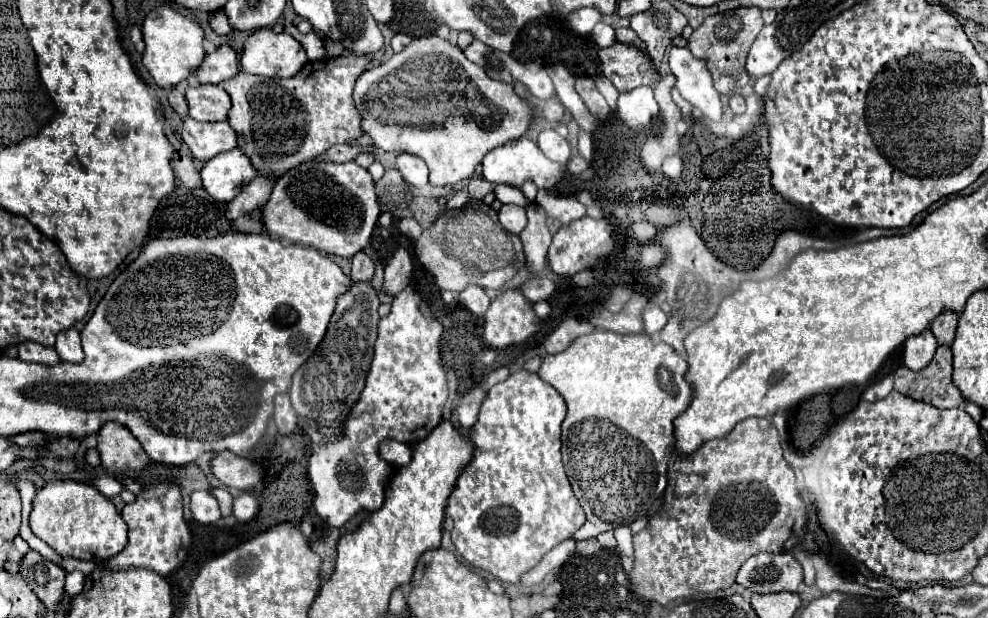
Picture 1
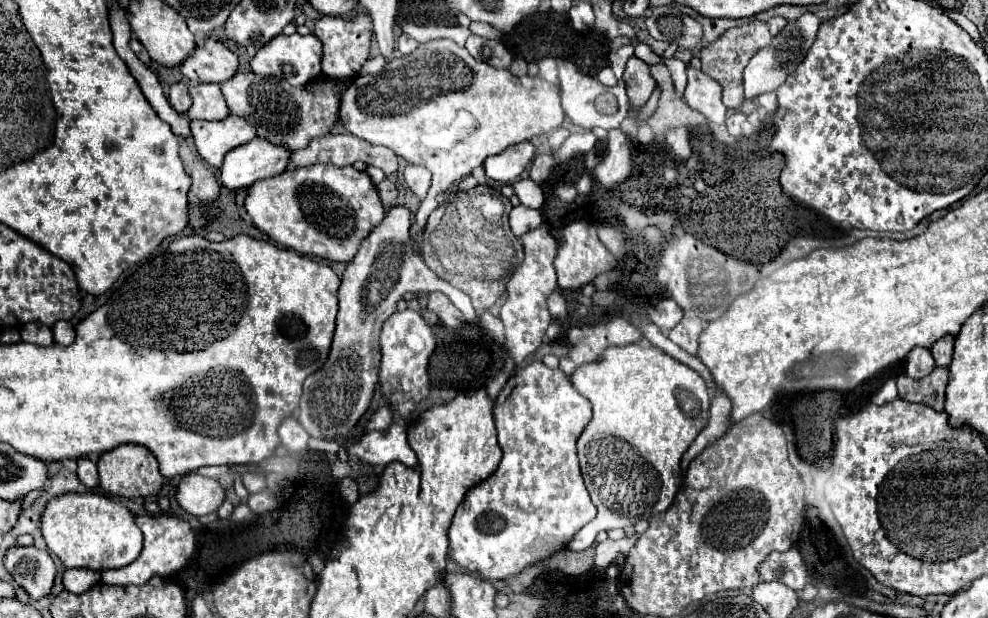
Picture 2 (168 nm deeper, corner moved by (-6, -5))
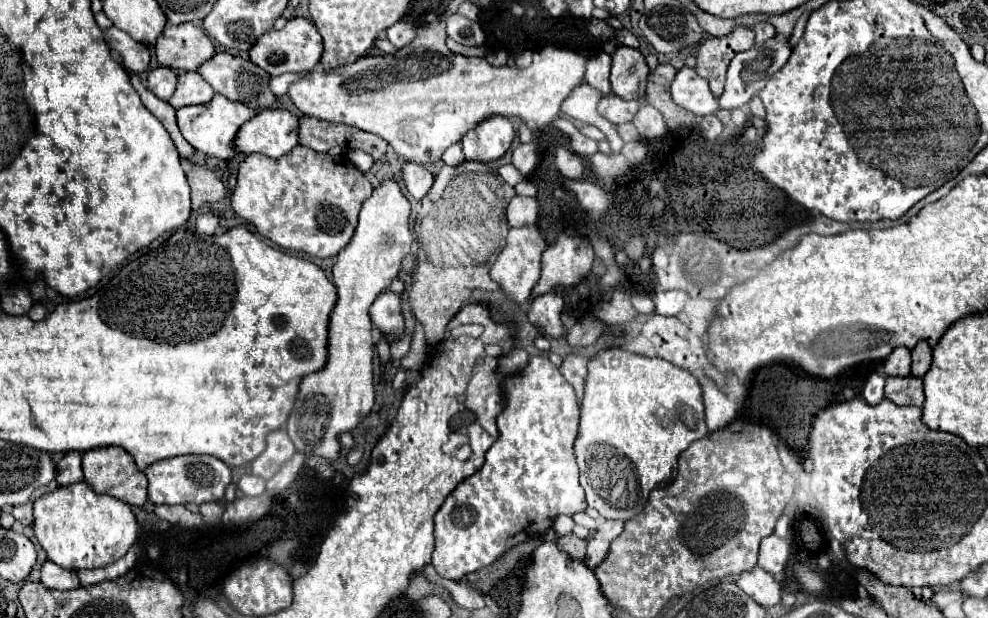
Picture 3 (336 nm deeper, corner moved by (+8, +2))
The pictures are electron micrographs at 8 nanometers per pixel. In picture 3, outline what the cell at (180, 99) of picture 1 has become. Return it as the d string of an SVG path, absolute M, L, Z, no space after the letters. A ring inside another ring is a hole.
M156 67L148 73L146 87L162 101L168 101L176 91L176 73L168 67Z

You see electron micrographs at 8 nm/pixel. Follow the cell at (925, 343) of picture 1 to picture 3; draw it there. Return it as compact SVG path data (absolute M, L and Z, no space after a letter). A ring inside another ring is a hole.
M896 347L890 357L884 361L884 373L886 375L898 375L898 377L906 377L910 375L910 365L912 365L912 357L910 357L910 349L908 347Z

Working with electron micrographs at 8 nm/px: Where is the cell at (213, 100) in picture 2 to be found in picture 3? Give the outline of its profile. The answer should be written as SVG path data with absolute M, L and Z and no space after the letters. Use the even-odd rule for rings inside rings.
M182 73L178 75L178 87L172 99L168 101L174 109L186 107L186 105L204 105L212 101L214 91L212 87L202 79L200 73Z

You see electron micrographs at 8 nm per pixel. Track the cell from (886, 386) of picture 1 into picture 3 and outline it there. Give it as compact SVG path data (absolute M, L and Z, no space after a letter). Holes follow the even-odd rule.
M872 373L866 381L866 387L864 387L864 399L870 403L870 405L876 405L884 399L884 379L886 375L884 373Z

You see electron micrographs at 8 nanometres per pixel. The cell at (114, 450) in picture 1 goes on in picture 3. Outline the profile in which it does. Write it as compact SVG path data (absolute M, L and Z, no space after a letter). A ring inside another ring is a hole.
M98 447L92 451L86 451L82 455L82 469L84 469L84 481L96 491L96 493L108 493L116 499L130 503L130 505L144 505L146 501L146 485L144 471L136 467L136 461L128 451L122 451L122 447Z

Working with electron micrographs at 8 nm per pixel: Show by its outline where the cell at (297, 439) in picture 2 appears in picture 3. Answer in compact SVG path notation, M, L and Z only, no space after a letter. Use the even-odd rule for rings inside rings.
M280 427L268 435L266 451L250 465L252 475L258 475L262 479L270 479L282 463L286 463L294 453L292 441L288 439L286 427Z

